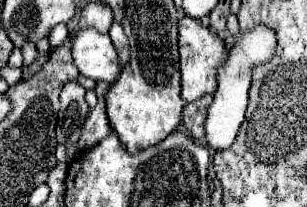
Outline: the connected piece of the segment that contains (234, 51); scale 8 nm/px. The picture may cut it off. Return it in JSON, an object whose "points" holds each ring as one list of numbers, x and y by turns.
{"points":[[262,24,258,28,252,28,250,32,242,32,238,36,236,46,228,44,228,58,226,58,224,66,220,66,220,70,218,70,218,90,214,94,214,102,208,106,208,114,206,114,206,122,204,122,206,142,210,148,226,150,234,142,234,138,240,130,240,124,244,122,248,90,250,90,250,70,252,70,252,66,256,66,264,60,270,60,274,50,276,50,276,36,268,26,262,26]]}

